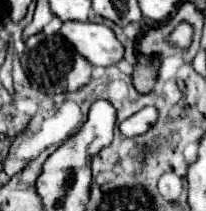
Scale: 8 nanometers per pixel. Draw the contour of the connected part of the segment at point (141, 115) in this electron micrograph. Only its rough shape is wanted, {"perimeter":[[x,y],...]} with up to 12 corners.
{"perimeter":[[154,106],[132,114],[118,128],[124,136],[140,136],[156,122]]}

